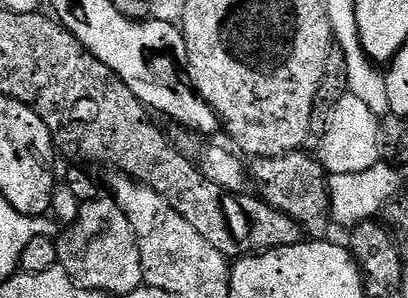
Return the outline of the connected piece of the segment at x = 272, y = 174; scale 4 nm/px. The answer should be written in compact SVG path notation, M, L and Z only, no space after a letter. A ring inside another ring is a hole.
M307 150L287 152L283 156L260 156L249 164L249 176L259 189L258 195L269 206L289 214L311 238L323 238L328 235L327 224L331 218L331 190L329 173L326 168Z

